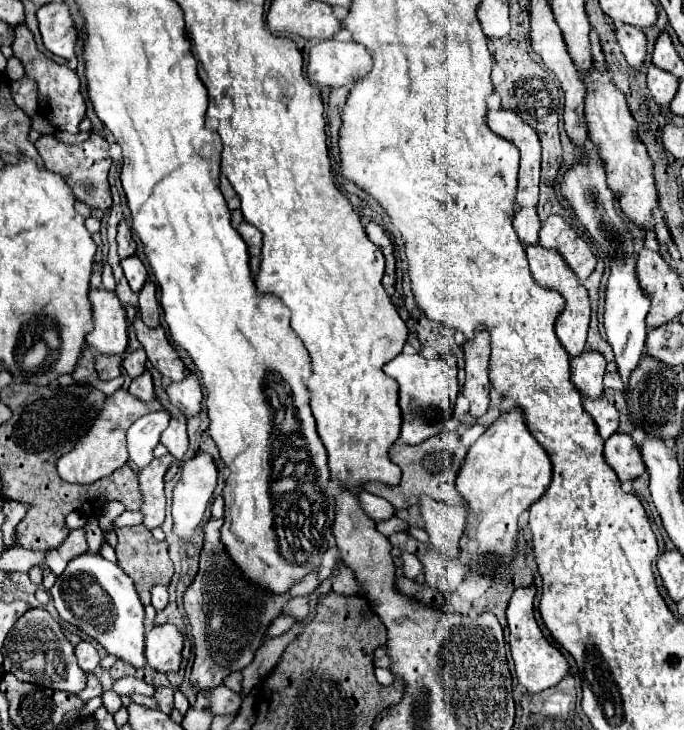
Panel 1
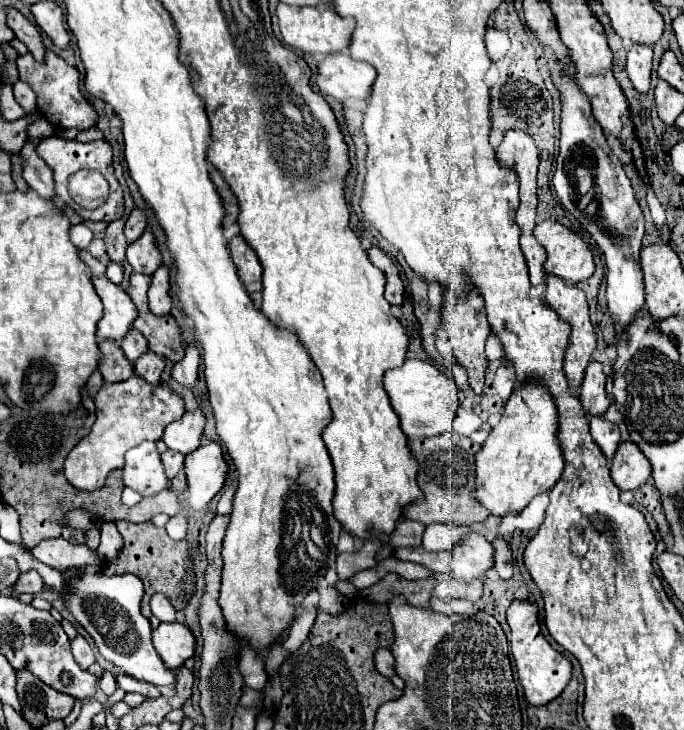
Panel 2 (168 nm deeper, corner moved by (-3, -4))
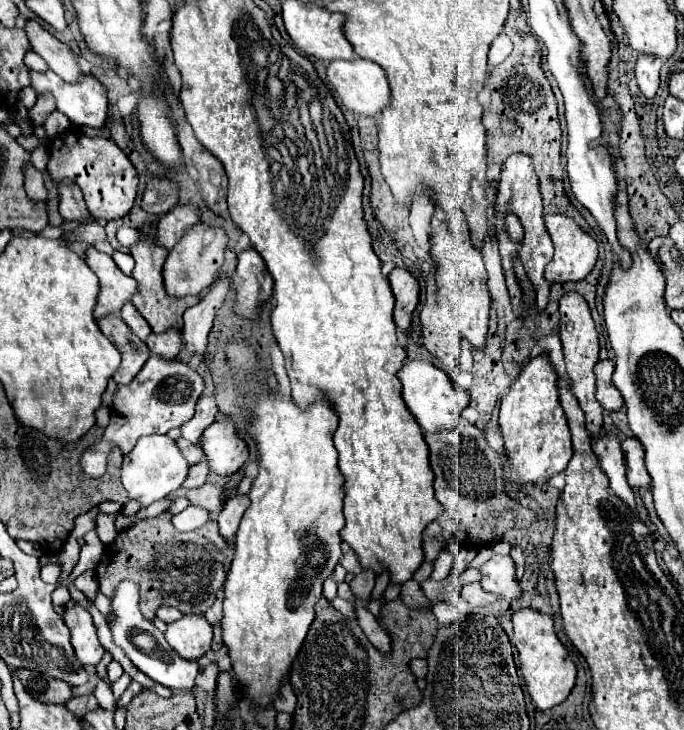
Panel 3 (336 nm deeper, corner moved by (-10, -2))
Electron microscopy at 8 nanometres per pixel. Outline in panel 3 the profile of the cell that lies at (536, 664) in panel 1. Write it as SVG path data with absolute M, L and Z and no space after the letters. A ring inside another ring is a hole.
M531 607L519 609L513 613L513 631L515 631L515 647L519 651L519 665L521 665L523 681L527 685L527 691L535 707L545 711L565 701L575 685L577 669L571 663L567 649L555 635L551 615L545 615Z

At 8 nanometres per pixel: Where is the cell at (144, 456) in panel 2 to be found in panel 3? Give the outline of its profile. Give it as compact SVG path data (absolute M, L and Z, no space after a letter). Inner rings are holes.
M147 435L137 441L135 449L129 455L125 455L121 481L129 493L129 499L137 499L145 507L179 489L187 477L187 471L187 461L183 461L183 455L179 455L175 441L171 441L167 435Z

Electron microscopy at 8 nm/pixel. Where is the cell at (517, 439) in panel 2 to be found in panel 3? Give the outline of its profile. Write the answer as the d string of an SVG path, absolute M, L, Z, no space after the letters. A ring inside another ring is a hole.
M547 355L533 357L521 369L519 379L511 385L509 393L501 401L499 425L505 439L503 477L507 483L521 487L525 483L551 479L553 475L565 471L573 457L573 443L567 417L559 403L557 373Z

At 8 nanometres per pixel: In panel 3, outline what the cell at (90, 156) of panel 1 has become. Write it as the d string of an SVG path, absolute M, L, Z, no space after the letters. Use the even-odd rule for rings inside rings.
M63 133L49 143L49 163L47 171L55 181L71 179L81 187L83 199L87 203L89 213L99 219L121 219L129 215L135 195L137 195L137 171L127 155L115 145L113 139L105 137L85 137L83 133Z

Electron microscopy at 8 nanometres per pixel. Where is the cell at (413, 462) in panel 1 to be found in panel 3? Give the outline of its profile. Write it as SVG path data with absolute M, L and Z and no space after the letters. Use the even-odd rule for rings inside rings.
M463 425L463 439L457 429L451 429L427 433L425 441L431 453L431 469L435 473L435 497L443 505L443 515L437 517L441 527L457 527L457 537L467 535L467 545L481 547L501 539L507 529L521 529L533 523L535 513L531 509L523 509L517 501L507 497L505 481L501 477L501 455L489 447L483 433L475 425Z

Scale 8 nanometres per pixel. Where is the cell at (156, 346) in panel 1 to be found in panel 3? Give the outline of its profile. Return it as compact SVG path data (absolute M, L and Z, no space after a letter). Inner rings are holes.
M139 227L139 231L145 235L143 237L143 243L131 247L131 257L135 259L135 269L133 269L133 279L139 283L139 295L135 295L133 299L133 305L135 309L145 317L145 321L149 323L149 327L153 329L153 333L167 333L169 329L175 329L179 331L179 323L181 323L181 315L187 307L193 307L197 305L201 299L199 297L183 297L183 299L175 299L175 297L169 297L163 289L163 279L161 279L161 267L165 265L165 259L167 259L167 253L163 251L163 247L155 245L153 241L153 233L155 233L155 227Z

